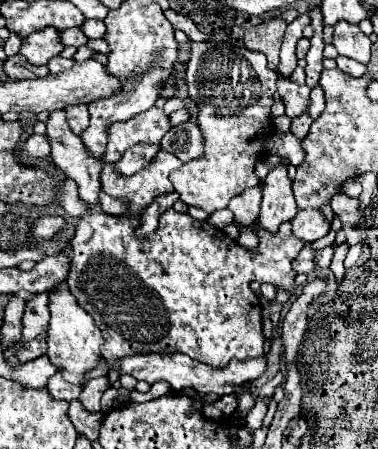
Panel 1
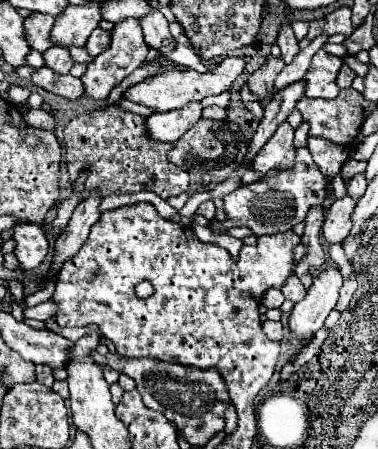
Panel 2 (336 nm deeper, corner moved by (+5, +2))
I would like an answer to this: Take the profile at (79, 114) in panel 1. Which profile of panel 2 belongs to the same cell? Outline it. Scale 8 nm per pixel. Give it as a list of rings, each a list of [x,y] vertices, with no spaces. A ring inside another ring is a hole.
[[[126,18],[126,20],[118,22],[112,28],[110,38],[112,38],[110,46],[88,64],[88,70],[82,76],[84,94],[92,100],[104,100],[112,88],[116,88],[128,74],[132,74],[146,60],[148,50],[150,50],[144,42],[144,36],[142,36],[142,30],[140,30],[140,24],[136,18]]]

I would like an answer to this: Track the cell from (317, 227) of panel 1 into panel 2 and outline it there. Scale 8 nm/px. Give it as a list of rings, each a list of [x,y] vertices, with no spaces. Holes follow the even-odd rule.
[[[344,196],[342,200],[336,200],[328,210],[322,224],[322,236],[328,244],[342,242],[350,232],[350,212],[354,210],[354,200],[350,196]]]

